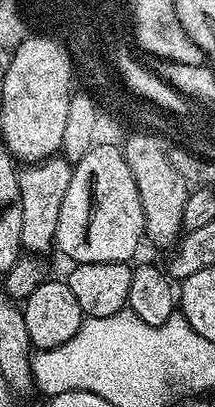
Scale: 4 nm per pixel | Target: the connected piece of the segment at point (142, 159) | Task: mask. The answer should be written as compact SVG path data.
M135 132L123 139L122 149L126 164L130 164L130 176L134 176L134 184L138 184L138 198L142 200L144 216L144 233L147 241L156 246L175 247L182 237L182 208L186 208L186 200L190 193L190 183L183 173L168 159L161 140L155 133Z

